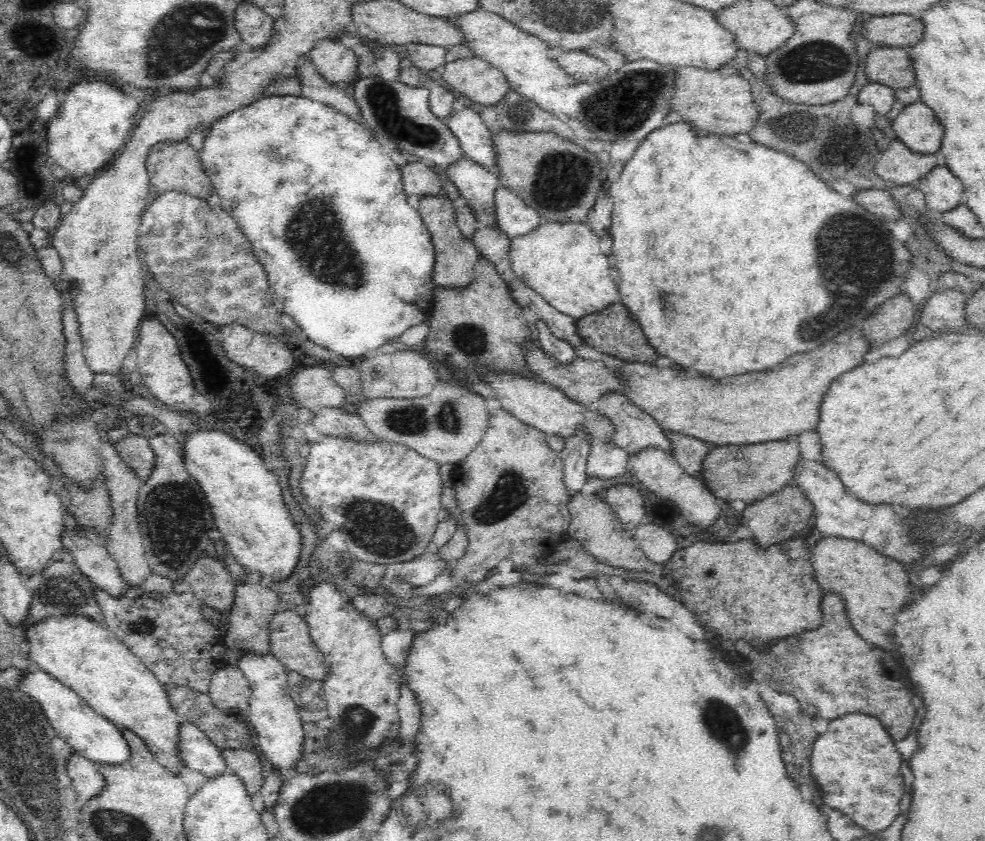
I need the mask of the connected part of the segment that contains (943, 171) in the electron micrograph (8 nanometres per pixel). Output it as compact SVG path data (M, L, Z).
M945 165L934 167L922 177L918 188L924 194L926 206L936 212L948 213L964 203L963 185Z

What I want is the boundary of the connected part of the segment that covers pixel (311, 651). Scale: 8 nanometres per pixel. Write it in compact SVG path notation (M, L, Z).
M280 610L273 616L270 624L272 629L270 642L272 646L272 655L276 657L288 671L296 671L303 674L306 678L312 680L323 680L332 672L329 669L329 663L326 655L316 646L310 634L308 623L302 615L294 614L294 611Z

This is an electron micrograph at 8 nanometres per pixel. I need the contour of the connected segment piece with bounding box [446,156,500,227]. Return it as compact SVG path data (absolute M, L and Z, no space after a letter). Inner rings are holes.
M464 156L452 162L446 174L460 196L467 200L476 224L479 227L495 227L494 192L500 187L498 174Z

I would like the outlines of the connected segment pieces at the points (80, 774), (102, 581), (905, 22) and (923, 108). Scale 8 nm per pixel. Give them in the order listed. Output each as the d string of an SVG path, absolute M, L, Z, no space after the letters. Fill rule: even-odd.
M74 753L67 764L67 773L73 780L79 802L84 805L96 798L106 787L106 779L100 772L100 765Z
M70 529L64 534L65 547L71 552L74 562L81 568L81 571L89 578L92 584L97 585L99 589L104 590L116 598L122 598L130 587L134 585L124 580L121 575L121 570L118 568L117 562L112 558L112 555L107 551L107 547L102 547L86 536L82 536L79 530Z
M910 14L874 15L864 24L860 35L884 47L914 46L922 34L922 20Z
M922 101L906 105L892 121L892 128L897 140L916 154L933 156L942 142L942 123Z

